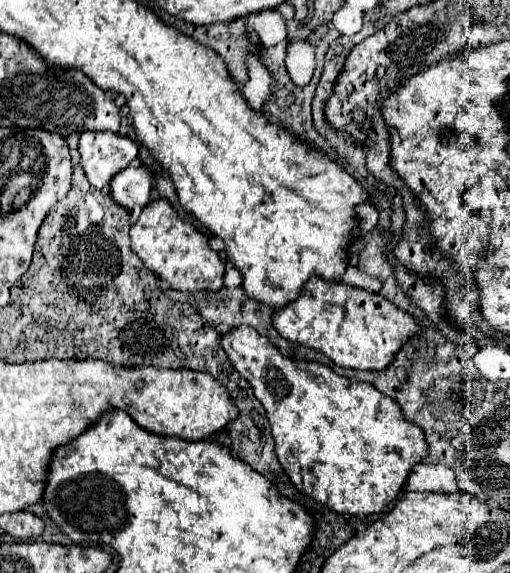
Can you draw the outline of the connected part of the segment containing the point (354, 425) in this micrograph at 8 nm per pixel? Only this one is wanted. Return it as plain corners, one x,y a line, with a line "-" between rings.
249,327
231,329
221,337
221,345
233,367
251,383
255,397
265,407
275,437
275,453
291,483
329,509
349,515
383,513
405,487
411,469
429,455
423,429
407,421
401,407
373,385
339,377
321,363
285,359
269,339

